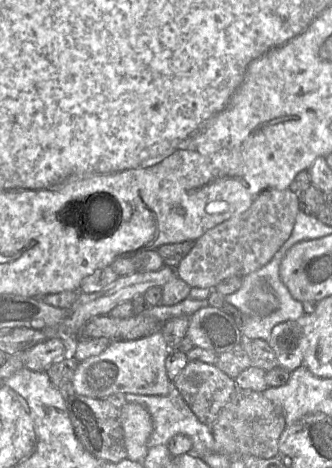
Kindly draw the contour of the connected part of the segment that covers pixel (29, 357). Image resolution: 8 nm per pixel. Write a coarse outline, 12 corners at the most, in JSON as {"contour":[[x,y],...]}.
{"contour":[[61,338],[40,342],[23,353],[24,368],[45,372],[64,357]]}

